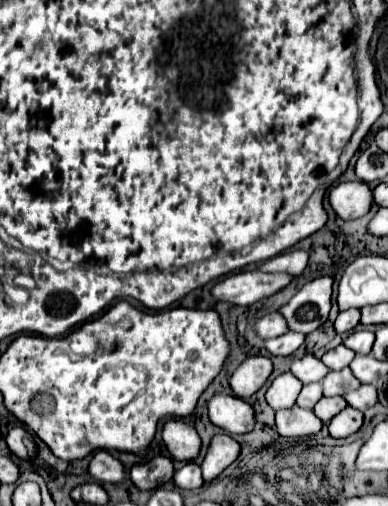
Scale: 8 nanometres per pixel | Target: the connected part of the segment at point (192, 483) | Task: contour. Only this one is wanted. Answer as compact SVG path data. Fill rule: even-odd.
M187 463L183 469L179 469L173 477L173 483L179 489L199 489L205 481L201 477L201 469L197 463Z

